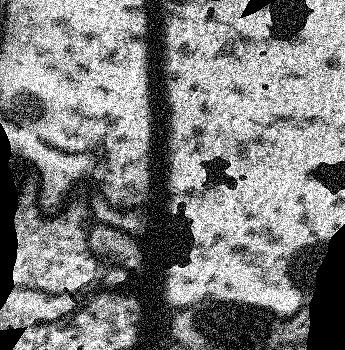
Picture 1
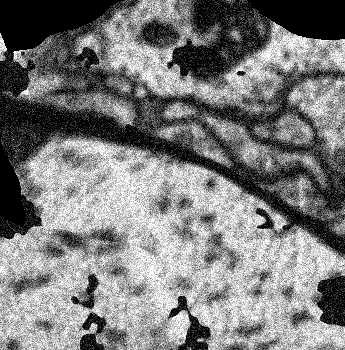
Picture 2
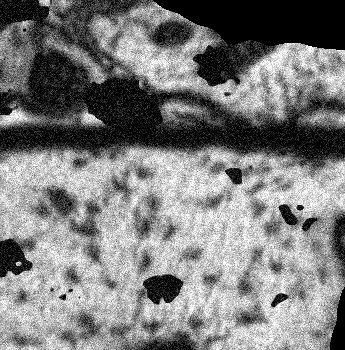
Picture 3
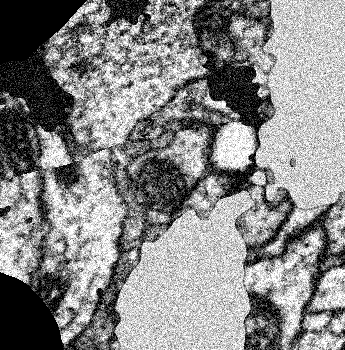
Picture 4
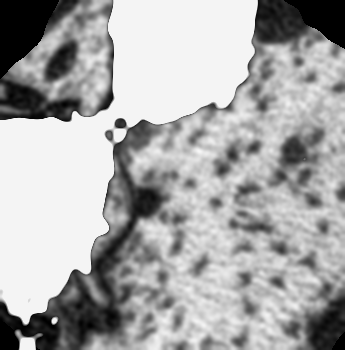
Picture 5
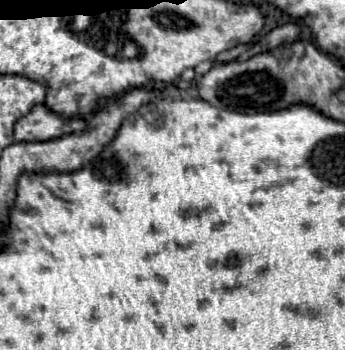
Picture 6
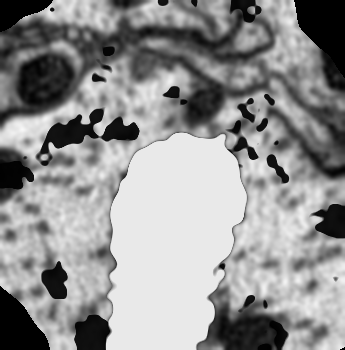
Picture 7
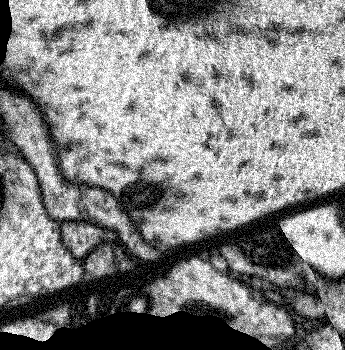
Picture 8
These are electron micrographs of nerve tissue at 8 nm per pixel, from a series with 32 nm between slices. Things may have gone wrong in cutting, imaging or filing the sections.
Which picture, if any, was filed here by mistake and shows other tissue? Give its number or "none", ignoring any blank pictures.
4

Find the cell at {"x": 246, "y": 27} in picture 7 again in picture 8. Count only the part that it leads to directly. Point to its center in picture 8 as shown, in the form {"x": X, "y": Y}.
{"x": 81, "y": 237}

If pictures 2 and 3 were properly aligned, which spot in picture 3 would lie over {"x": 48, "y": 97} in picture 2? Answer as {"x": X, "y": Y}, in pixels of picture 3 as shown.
{"x": 55, "y": 30}

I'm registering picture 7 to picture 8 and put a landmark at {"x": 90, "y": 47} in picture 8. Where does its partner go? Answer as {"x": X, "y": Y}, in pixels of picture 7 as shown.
{"x": 289, "y": 245}

